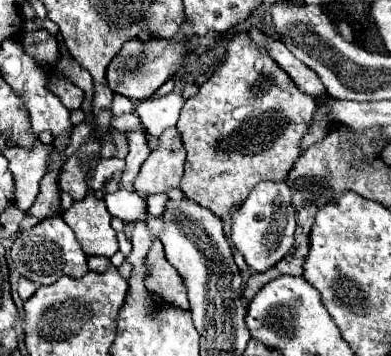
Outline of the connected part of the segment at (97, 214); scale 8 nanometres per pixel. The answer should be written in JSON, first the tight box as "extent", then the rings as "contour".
{"extent":[61,193,119,257],"contour":[[[87,193],[85,199],[73,201],[61,217],[73,229],[85,255],[113,257],[119,251],[115,231],[111,229],[111,215],[101,195]]]}

